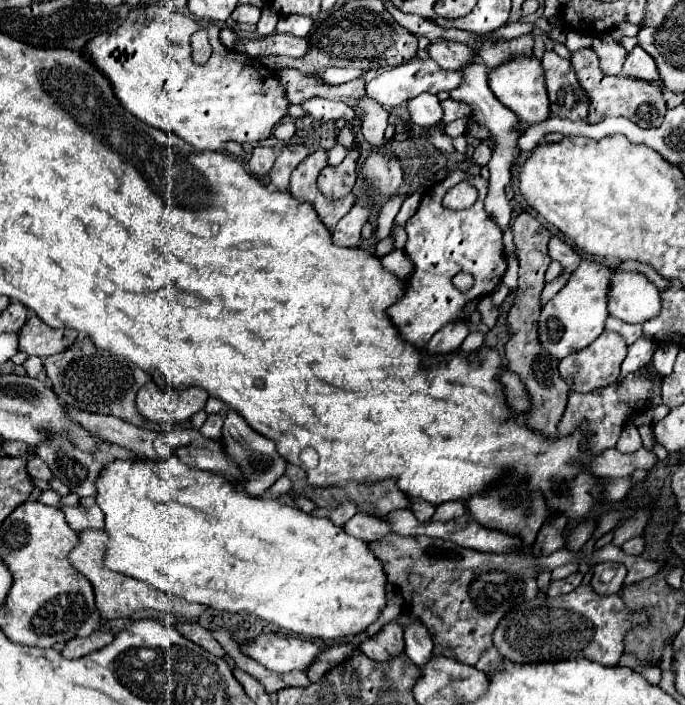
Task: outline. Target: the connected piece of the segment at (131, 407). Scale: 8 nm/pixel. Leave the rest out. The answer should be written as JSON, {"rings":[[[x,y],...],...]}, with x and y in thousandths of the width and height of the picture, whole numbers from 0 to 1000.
{"rings":[[[115,478],[109,489],[95,495],[92,501],[74,504],[63,509],[69,535],[77,540],[77,557],[98,574],[133,586],[165,589],[174,591],[197,606],[226,609],[226,600],[218,600],[200,580],[197,580],[197,560],[218,540],[218,529],[203,523],[194,512],[185,512],[162,498],[142,495],[130,478]]]}

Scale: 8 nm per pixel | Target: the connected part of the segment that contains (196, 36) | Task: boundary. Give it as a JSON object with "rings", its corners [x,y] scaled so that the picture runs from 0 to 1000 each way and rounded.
{"rings":[[[291,41],[288,45],[282,47],[277,61],[282,87],[288,91],[299,89],[309,75],[302,44],[299,44],[299,41]]]}

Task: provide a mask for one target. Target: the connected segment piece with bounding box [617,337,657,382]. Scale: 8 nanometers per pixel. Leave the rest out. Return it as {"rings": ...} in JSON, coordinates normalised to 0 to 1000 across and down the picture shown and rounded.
{"rings":[[[936,478],[933,484],[927,484],[927,487],[918,492],[918,501],[915,501],[912,512],[909,512],[909,521],[907,521],[901,542],[908,540],[921,526],[930,526],[930,523],[942,521],[945,515],[950,515],[956,495],[959,495],[959,489],[956,489],[950,481],[939,481],[939,478]]]}

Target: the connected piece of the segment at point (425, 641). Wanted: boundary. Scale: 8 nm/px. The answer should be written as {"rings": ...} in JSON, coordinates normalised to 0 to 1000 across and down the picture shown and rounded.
{"rings":[[[600,881],[600,887],[591,887],[588,895],[591,895],[588,898],[591,926],[609,946],[618,946],[629,935],[629,926],[632,926],[629,901],[623,898],[618,887],[612,887],[612,881]]]}

